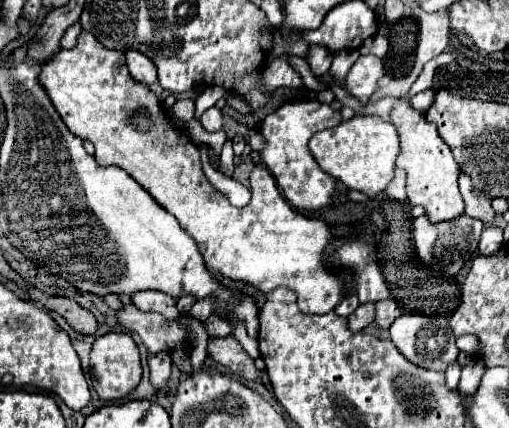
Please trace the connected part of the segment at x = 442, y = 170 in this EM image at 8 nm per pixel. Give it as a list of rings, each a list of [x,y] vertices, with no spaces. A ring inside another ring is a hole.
[[[397,99],[389,117],[391,117],[391,123],[397,127],[397,133],[401,139],[401,153],[397,157],[397,167],[405,169],[407,173],[407,197],[411,205],[423,205],[427,217],[433,223],[459,217],[465,207],[459,193],[459,185],[457,185],[459,165],[453,159],[449,147],[439,137],[437,125],[427,123],[425,115],[413,109],[409,99]]]

